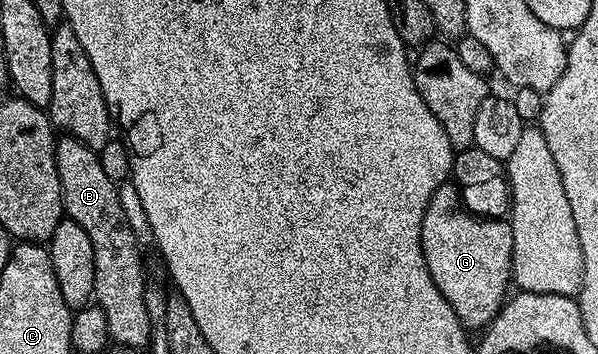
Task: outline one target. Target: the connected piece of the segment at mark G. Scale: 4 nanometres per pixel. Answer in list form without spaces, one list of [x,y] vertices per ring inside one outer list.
[[[448,182],[432,194],[425,206],[421,250],[437,290],[441,290],[445,302],[453,306],[464,328],[486,329],[503,309],[509,296],[507,287],[513,284],[513,230],[510,223],[503,218],[474,216],[463,207],[458,188]]]

